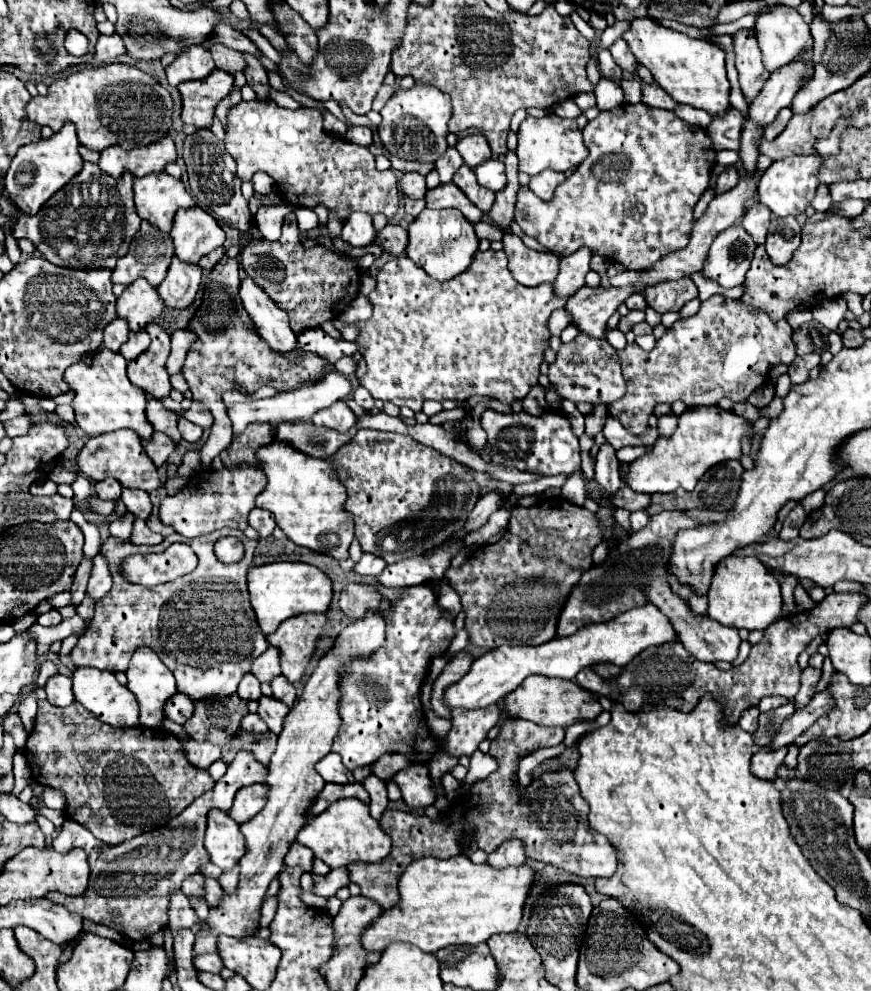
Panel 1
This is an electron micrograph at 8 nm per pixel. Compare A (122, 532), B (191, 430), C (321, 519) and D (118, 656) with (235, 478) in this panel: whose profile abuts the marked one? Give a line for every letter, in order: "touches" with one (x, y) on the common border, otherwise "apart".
A: apart
B: apart
C: touches (266, 483)
D: touches (208, 532)

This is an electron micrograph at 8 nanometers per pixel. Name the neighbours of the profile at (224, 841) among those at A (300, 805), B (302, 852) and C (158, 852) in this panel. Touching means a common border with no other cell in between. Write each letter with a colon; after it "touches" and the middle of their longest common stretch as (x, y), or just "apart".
A: touches (244, 842)
B: apart
C: touches (205, 829)

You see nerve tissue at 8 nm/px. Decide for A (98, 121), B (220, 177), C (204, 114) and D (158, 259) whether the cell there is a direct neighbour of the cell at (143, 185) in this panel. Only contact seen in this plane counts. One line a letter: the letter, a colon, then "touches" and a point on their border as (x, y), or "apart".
A: apart
B: touches (192, 197)
C: apart
D: touches (155, 226)

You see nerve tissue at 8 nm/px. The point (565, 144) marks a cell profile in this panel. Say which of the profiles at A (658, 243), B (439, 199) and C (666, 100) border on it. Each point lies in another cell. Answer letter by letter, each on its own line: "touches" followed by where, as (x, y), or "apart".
A: touches (584, 144)
B: apart
C: apart

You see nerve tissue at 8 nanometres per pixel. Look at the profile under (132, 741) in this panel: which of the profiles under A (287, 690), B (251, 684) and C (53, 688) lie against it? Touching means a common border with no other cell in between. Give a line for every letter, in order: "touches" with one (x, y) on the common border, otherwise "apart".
A: apart
B: apart
C: touches (58, 706)

